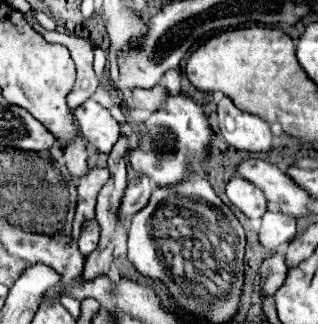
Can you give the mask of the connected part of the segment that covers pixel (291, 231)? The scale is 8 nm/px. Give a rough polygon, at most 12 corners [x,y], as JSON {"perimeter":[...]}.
{"perimeter":[[266,212],[260,242],[278,250],[296,236],[296,218]]}

